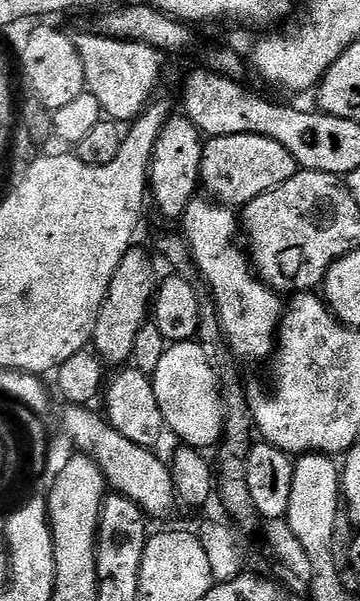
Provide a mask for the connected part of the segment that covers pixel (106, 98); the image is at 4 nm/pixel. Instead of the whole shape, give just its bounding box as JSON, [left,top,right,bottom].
[73,31,164,123]

